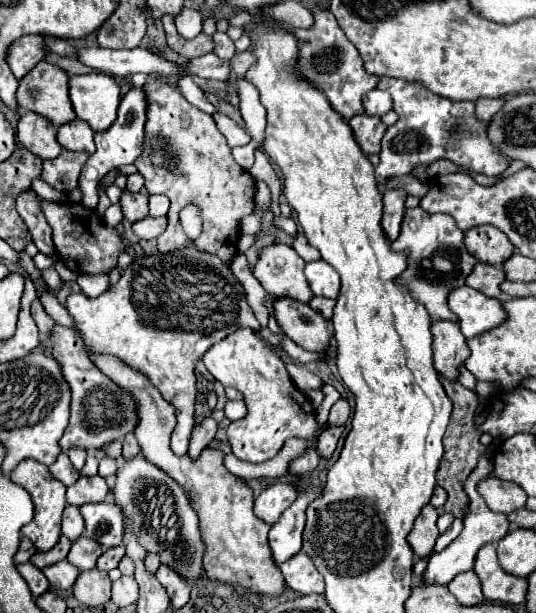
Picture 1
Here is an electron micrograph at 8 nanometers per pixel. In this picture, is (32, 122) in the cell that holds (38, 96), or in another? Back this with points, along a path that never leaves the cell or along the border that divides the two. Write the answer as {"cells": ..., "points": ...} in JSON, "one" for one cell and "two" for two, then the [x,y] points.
{"cells":"two","points":[[21,113],[39,113],[39,115],[51,121],[58,128]]}

